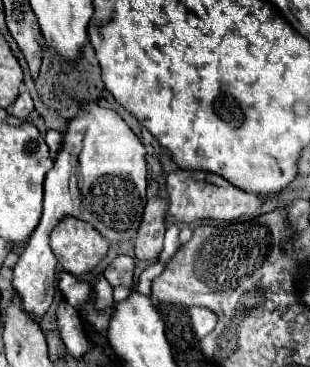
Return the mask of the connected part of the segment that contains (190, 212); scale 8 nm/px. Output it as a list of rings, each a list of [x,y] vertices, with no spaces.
[[[175,170],[167,176],[167,190],[169,190],[169,214],[179,222],[195,222],[195,220],[233,220],[243,214],[253,214],[261,204],[263,198],[253,192],[245,192],[235,188],[233,184],[225,182],[223,178],[213,178],[211,174],[199,170]]]

